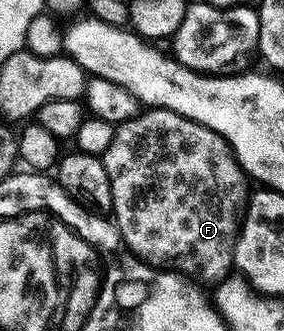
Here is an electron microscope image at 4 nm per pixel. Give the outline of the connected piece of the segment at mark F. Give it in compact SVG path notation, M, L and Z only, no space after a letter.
M147 108L139 116L130 121L124 121L116 126L116 134L110 143L110 147L102 158L106 167L106 175L110 175L110 191L112 192L112 211L116 229L120 233L120 240L126 246L129 253L136 254L142 261L147 261L153 267L167 267L181 275L187 275L192 279L199 279L201 282L212 281L219 283L233 272L234 262L232 250L236 248L236 235L238 232L238 222L242 217L242 210L250 196L249 178L246 176L240 164L232 154L232 148L210 127L202 127L202 123L194 123L194 119L186 119L169 109Z

